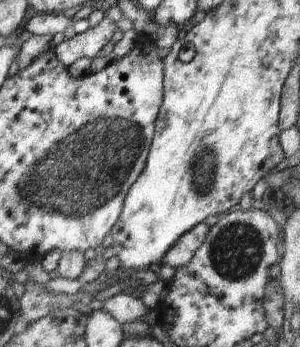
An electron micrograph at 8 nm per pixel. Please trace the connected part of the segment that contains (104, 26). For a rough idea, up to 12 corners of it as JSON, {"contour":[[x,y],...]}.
{"contour":[[105,16],[53,46],[65,67],[93,60],[111,41],[117,24]]}

